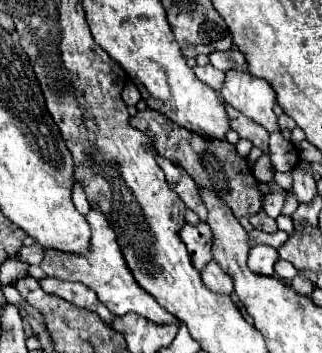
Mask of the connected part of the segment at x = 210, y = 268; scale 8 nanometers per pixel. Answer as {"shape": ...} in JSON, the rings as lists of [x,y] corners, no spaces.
{"shape":[[[211,260],[203,270],[201,270],[201,278],[205,282],[205,286],[213,292],[219,292],[219,294],[233,294],[233,280],[227,272],[223,272],[223,268]]]}

